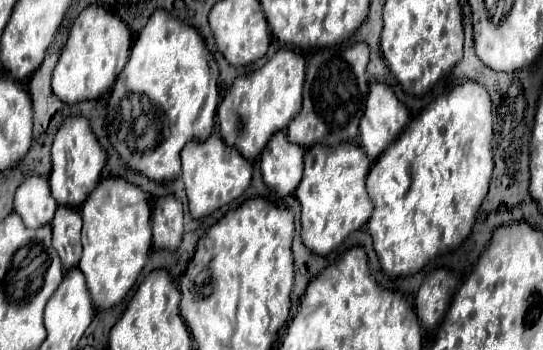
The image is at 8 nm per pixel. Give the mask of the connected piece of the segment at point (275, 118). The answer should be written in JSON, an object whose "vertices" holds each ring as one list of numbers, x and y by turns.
{"vertices":[[289,49,277,51,273,59,269,59,255,73,237,77,217,109,219,135,223,143,235,147,247,161,259,159,267,141,275,133,285,131,291,119,299,115,303,103,303,81,305,59]]}

